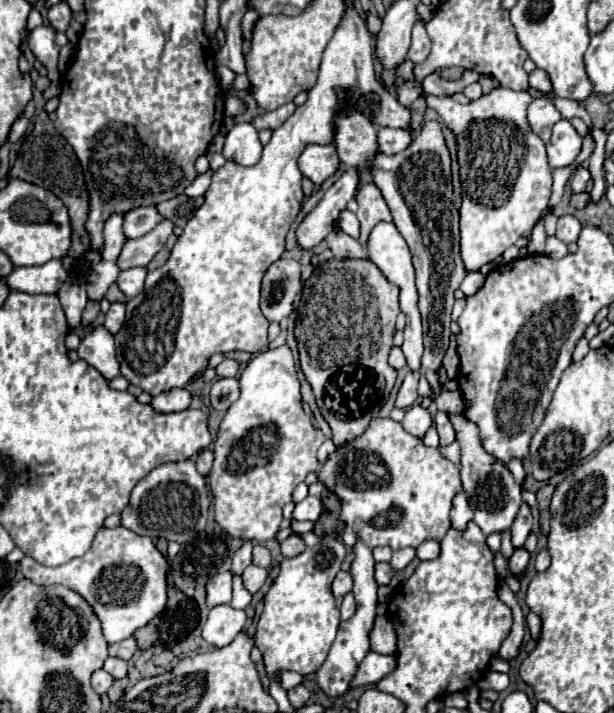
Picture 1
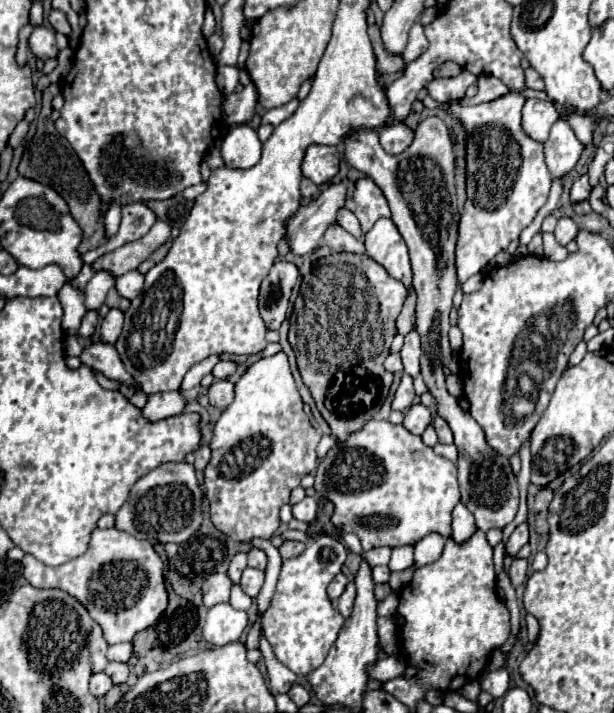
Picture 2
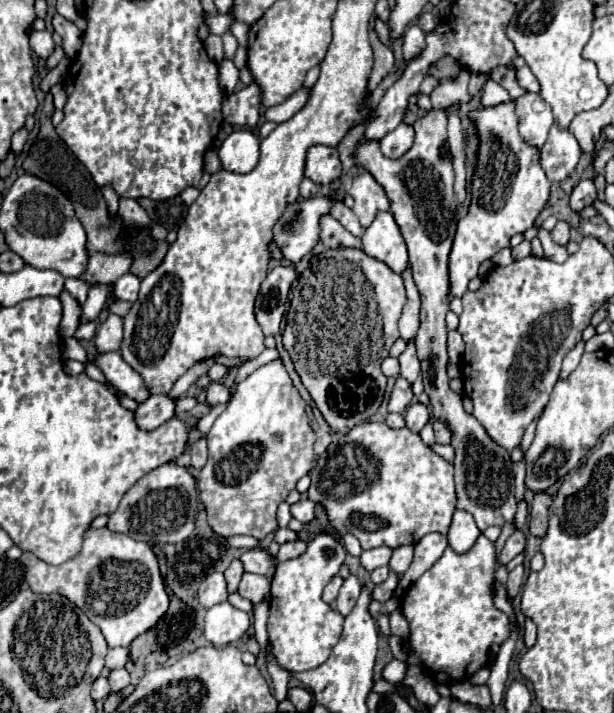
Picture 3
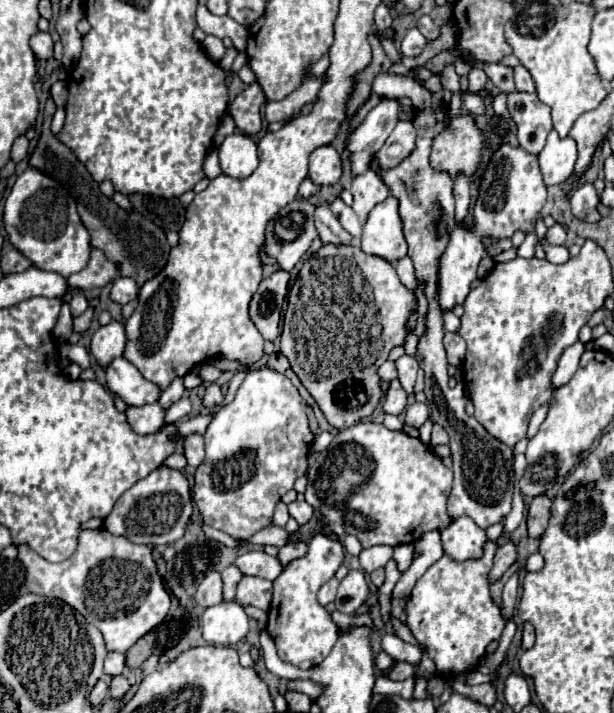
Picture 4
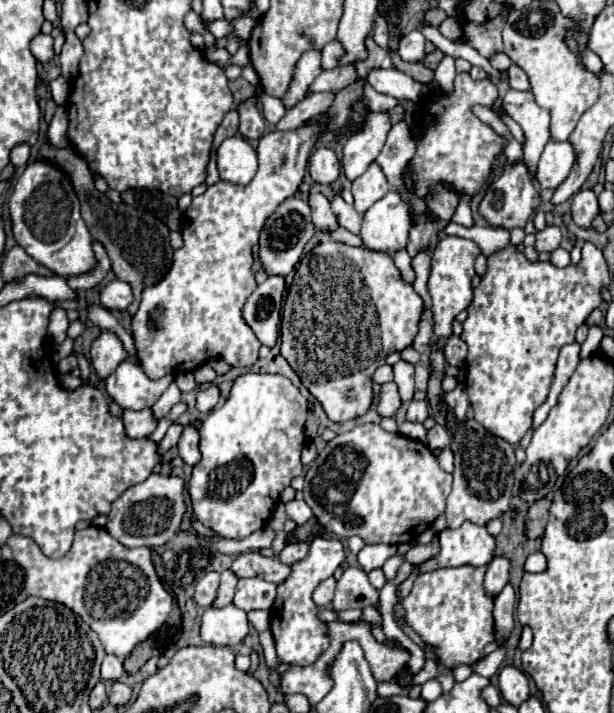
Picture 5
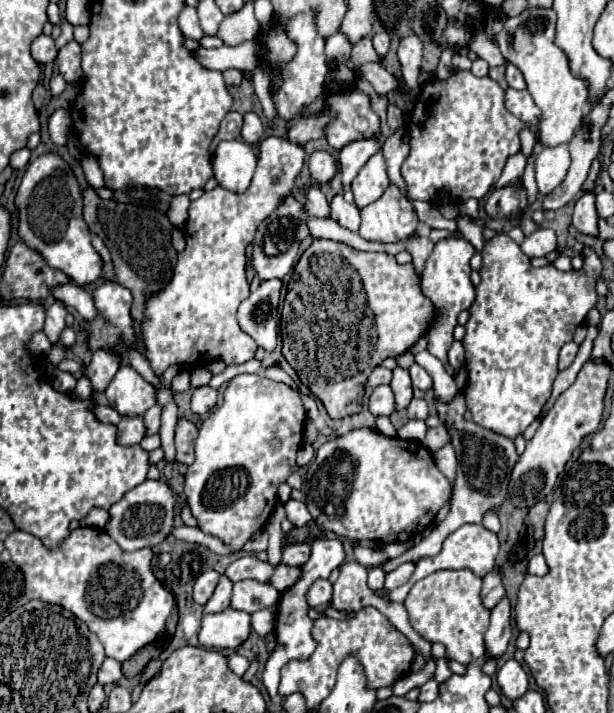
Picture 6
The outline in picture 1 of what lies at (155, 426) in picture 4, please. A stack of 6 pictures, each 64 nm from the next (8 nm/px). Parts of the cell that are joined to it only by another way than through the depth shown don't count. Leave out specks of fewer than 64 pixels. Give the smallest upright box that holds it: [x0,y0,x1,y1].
[150,388,192,412]

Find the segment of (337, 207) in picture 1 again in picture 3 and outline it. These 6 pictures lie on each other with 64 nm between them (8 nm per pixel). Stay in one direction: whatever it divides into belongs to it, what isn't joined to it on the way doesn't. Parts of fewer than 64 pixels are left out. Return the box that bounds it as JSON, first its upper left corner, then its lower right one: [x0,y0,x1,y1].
[274,198,332,264]

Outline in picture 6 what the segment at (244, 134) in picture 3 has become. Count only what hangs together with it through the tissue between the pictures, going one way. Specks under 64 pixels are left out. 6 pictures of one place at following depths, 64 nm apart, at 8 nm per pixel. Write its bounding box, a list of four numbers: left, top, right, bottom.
[212,140,256,192]

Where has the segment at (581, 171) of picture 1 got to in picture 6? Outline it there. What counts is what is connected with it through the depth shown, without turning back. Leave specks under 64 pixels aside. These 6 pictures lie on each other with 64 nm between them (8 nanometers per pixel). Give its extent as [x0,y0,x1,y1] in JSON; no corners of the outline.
[572,192,598,236]

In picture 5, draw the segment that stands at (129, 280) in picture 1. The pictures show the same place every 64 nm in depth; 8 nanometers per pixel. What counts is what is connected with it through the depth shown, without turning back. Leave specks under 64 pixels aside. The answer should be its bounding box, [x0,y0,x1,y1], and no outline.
[100,280,132,310]

